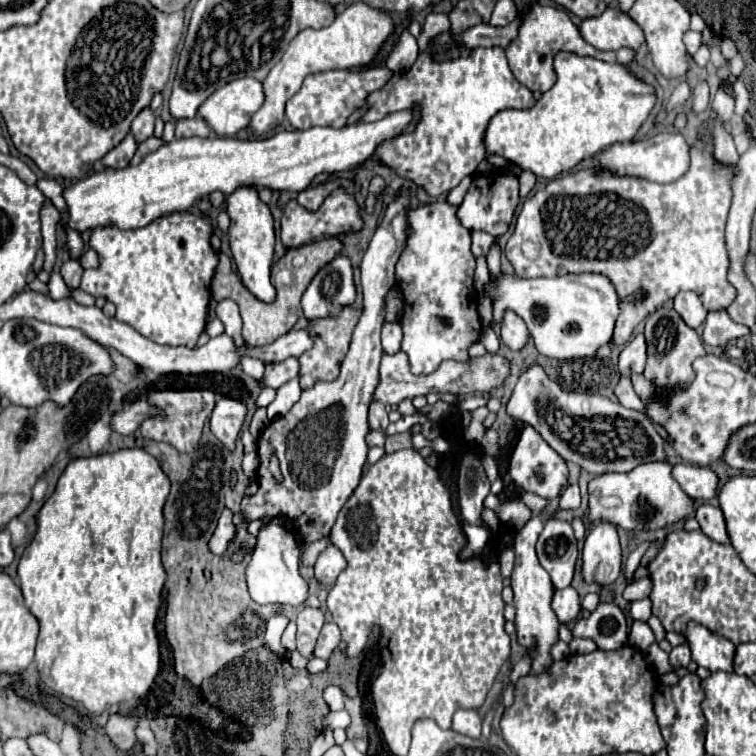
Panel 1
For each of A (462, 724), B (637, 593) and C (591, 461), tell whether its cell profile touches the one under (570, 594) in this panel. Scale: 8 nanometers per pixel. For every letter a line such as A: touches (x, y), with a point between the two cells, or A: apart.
A: apart
B: apart
C: apart

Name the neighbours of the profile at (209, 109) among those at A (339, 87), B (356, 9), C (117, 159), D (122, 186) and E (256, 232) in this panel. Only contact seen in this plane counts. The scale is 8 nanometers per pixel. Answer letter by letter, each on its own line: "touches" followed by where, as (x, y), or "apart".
A: apart
B: touches (259, 107)
C: apart
D: touches (223, 137)
E: apart

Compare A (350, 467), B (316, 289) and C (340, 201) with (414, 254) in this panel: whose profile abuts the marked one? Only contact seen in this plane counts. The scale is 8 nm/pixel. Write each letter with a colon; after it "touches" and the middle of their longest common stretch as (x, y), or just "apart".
A: touches (404, 248)
B: apart
C: apart

